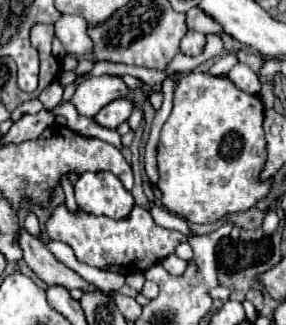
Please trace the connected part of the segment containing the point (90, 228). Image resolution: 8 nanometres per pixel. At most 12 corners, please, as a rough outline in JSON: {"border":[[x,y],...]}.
{"border":[[135,205],[129,219],[53,209],[47,235],[79,263],[143,273],[183,233]]}

